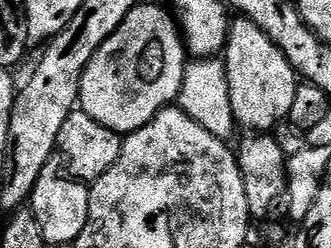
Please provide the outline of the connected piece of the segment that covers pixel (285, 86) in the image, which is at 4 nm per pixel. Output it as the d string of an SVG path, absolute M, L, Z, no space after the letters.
M236 16L231 22L231 29L227 32L225 46L225 64L227 78L229 79L229 103L233 107L236 126L243 125L247 131L254 131L263 135L274 130L275 126L288 120L290 107L293 105L293 97L301 84L295 68L289 63L289 59L247 17Z

